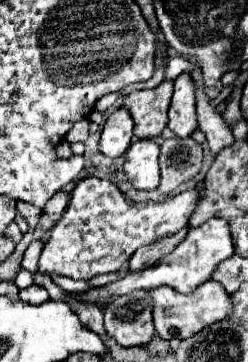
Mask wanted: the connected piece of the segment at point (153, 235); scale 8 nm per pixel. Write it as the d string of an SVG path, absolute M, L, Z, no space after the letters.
M84 178L74 188L64 218L50 230L38 272L60 274L74 280L90 280L98 274L118 272L140 246L154 244L188 226L196 204L198 192L194 188L164 202L128 204L114 182L106 178Z

